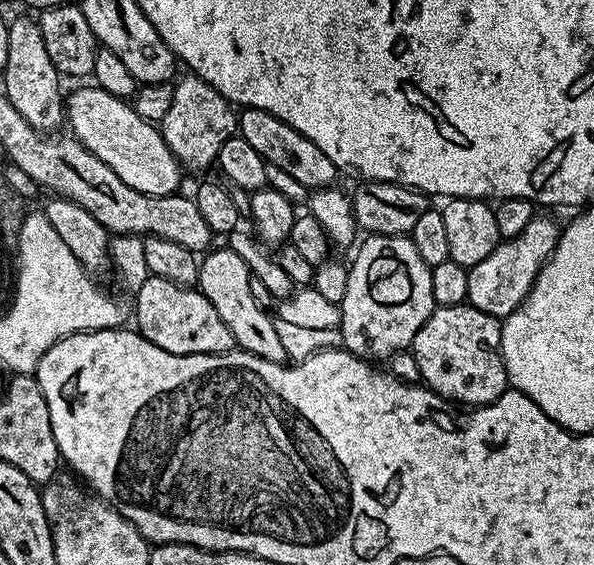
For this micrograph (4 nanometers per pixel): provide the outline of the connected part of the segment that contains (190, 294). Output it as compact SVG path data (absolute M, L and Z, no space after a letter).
M148 275L135 290L137 332L149 343L177 355L194 353L230 353L236 348L233 331L225 327L225 319L217 315L217 307L205 299L198 288L178 285L164 277Z

